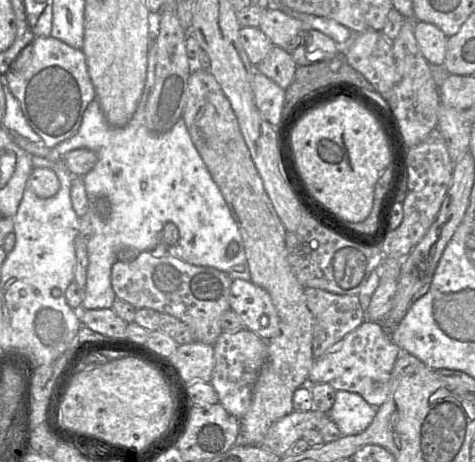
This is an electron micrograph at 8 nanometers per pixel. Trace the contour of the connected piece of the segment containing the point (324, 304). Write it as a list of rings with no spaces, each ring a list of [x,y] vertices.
[[[318,288],[304,289],[306,304],[313,316],[312,353],[315,359],[336,348],[344,337],[365,320],[358,295],[339,295]]]

